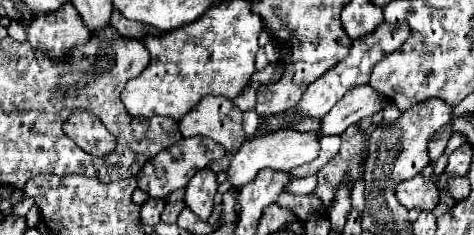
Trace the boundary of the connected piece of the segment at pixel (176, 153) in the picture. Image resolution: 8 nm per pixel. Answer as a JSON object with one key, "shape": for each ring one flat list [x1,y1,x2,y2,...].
{"shape":[[203,136,181,138,179,142,175,142,175,146,169,146,167,150,161,150,155,158,149,158,145,162,143,170,139,170,139,174,135,176,137,188,147,192,151,198,167,198,171,192,175,192,179,188,185,188,187,182,199,170,203,170,213,158,223,158,223,156,225,156,223,146,219,146,211,138,203,138]]}

